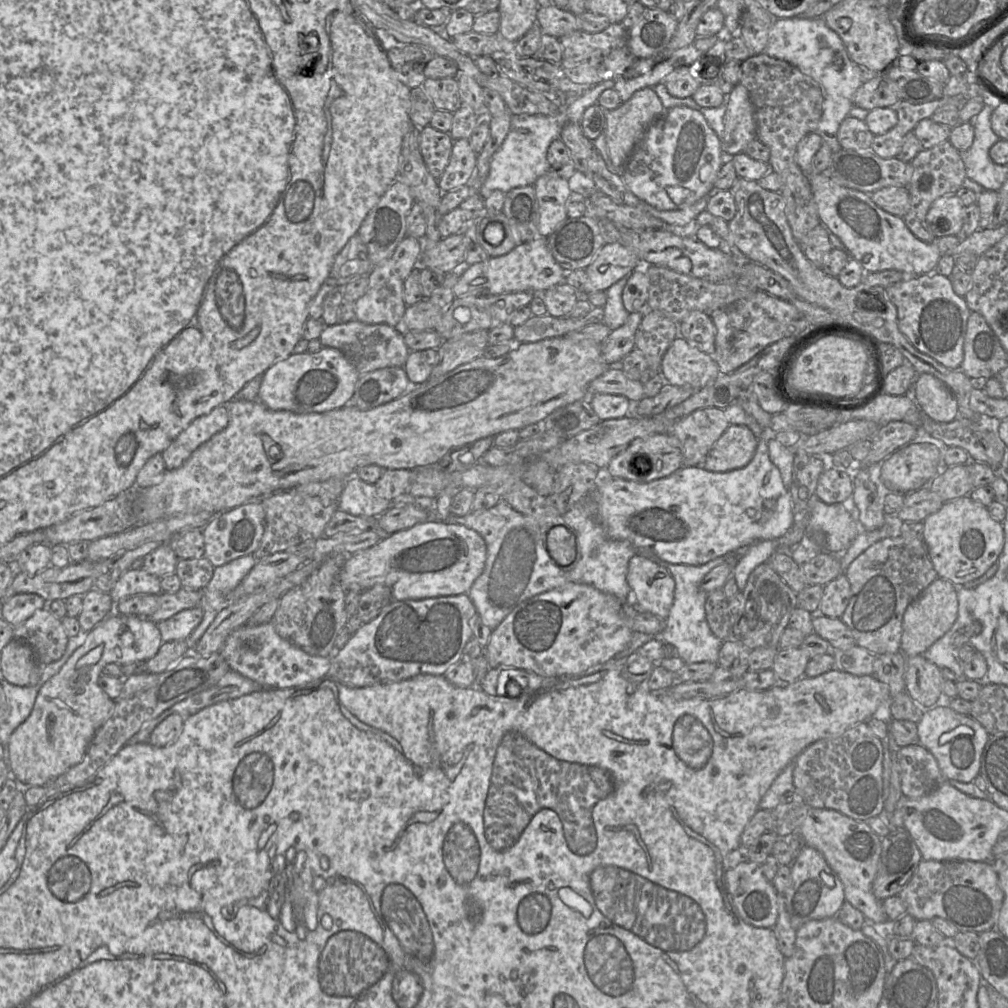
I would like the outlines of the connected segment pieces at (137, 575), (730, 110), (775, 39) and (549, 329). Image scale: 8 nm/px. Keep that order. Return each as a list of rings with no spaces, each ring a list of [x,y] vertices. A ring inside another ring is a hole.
[[[140,561],[121,575],[109,593],[114,603],[140,593],[161,594],[160,582],[159,577],[148,573],[141,567]]]
[[[741,84],[726,97],[726,105],[722,150],[725,157],[732,157],[757,138],[756,119],[749,92]]]
[[[822,17],[775,19],[764,52],[790,63],[820,84],[824,91],[823,113],[815,132],[833,153],[840,151],[842,147],[837,138],[839,127],[850,114],[854,106],[854,95],[863,83],[856,73],[855,62],[850,58],[839,35],[826,25]]]
[[[593,307],[588,314],[579,318],[553,317],[549,314],[532,315],[522,325],[514,327],[514,340],[515,343],[530,343],[565,336],[567,333],[587,325],[601,323],[603,318],[603,307]]]

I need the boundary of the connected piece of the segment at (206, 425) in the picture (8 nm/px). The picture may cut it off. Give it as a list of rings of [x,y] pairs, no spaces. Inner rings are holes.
[[[225,404],[194,419],[161,453],[166,470],[177,469],[182,466],[201,444],[225,429],[228,423],[229,410]]]

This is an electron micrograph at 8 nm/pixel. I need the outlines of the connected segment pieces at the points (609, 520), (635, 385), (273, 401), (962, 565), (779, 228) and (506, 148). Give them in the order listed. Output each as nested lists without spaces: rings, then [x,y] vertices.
[[[760,437],[758,438],[758,444],[754,457],[743,468],[726,472],[712,472],[706,470],[702,466],[682,466],[669,476],[646,483],[639,483],[634,480],[626,480],[622,478],[613,478],[608,474],[606,468],[599,469],[598,483],[593,491],[599,520],[610,539],[628,540],[636,548],[649,548],[659,558],[672,564],[702,565],[718,557],[732,553],[740,547],[750,547],[754,543],[763,540],[778,540],[785,535],[785,533],[792,526],[794,516],[792,512],[791,495],[788,489],[786,489],[783,485],[779,469],[770,460],[768,449],[768,442]]]
[[[612,366],[589,384],[588,395],[593,394],[622,395],[636,404],[644,397],[644,384],[626,376],[619,366]]]
[[[322,346],[316,353],[292,353],[268,368],[262,375],[258,400],[271,410],[328,412],[350,404],[358,378],[355,366],[340,350]]]
[[[969,495],[944,502],[941,508],[927,516],[923,523],[923,541],[938,577],[947,579],[955,586],[963,586],[965,583],[982,576],[997,561],[1003,550],[1002,523],[991,516],[987,506],[974,501]]]
[[[738,177],[729,189],[735,199],[736,214],[728,222],[732,235],[733,247],[748,257],[751,261],[778,273],[792,286],[797,298],[815,304],[828,310],[835,321],[848,323],[871,335],[878,344],[888,343],[895,346],[903,354],[905,362],[909,363],[918,374],[928,373],[939,379],[953,393],[956,398],[959,416],[965,419],[976,419],[980,414],[975,413],[969,404],[970,393],[974,387],[974,380],[970,379],[961,369],[951,370],[937,362],[932,357],[918,351],[898,327],[898,312],[896,306],[889,300],[886,289],[882,286],[870,286],[861,282],[853,288],[843,286],[837,277],[827,275],[821,267],[813,265],[804,255],[800,244],[793,237],[790,225],[785,214],[785,199],[780,192],[769,191],[762,188],[757,181]]]
[[[614,80],[596,84],[583,91],[568,106],[561,107],[560,111],[553,116],[512,116],[511,128],[504,142],[491,159],[489,173],[482,185],[482,191],[486,194],[494,190],[507,193],[514,188],[533,185],[549,169],[550,164],[546,158],[547,150],[552,141],[560,139],[563,127],[570,122],[580,123],[584,111],[589,106],[598,103],[598,98],[604,90],[612,89],[614,86]]]

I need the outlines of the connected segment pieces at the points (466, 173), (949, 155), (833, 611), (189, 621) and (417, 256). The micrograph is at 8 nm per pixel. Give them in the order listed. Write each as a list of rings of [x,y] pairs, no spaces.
[[[469,139],[455,140],[449,163],[438,180],[443,193],[458,187],[469,185],[476,173],[477,154],[470,145]]]
[[[949,140],[932,148],[922,149],[911,161],[913,175],[907,186],[910,194],[910,209],[903,217],[909,230],[925,243],[933,242],[936,237],[927,224],[927,212],[931,204],[943,195],[956,194],[963,186],[966,176],[965,164],[959,151]]]
[[[845,574],[823,586],[818,613],[830,618],[841,618],[851,598],[850,583]]]
[[[198,606],[184,609],[156,624],[160,630],[163,642],[186,640],[200,624],[202,617],[203,611]]]
[[[406,236],[399,243],[392,256],[372,268],[368,274],[366,292],[355,301],[355,313],[358,321],[401,328],[401,321],[407,307],[403,298],[404,281],[411,271],[419,265],[423,249],[423,240]]]

